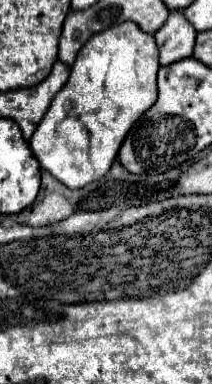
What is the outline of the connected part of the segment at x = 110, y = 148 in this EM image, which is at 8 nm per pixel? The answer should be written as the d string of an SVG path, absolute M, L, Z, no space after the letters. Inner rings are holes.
M132 21L122 22L114 29L106 29L90 37L72 65L70 79L56 93L50 109L46 111L46 117L40 121L30 139L30 147L38 157L42 169L50 171L70 189L78 189L102 179L110 171L126 133L156 103L158 67L158 47L154 37L150 33L142 33L142 29L138 29L138 25Z

